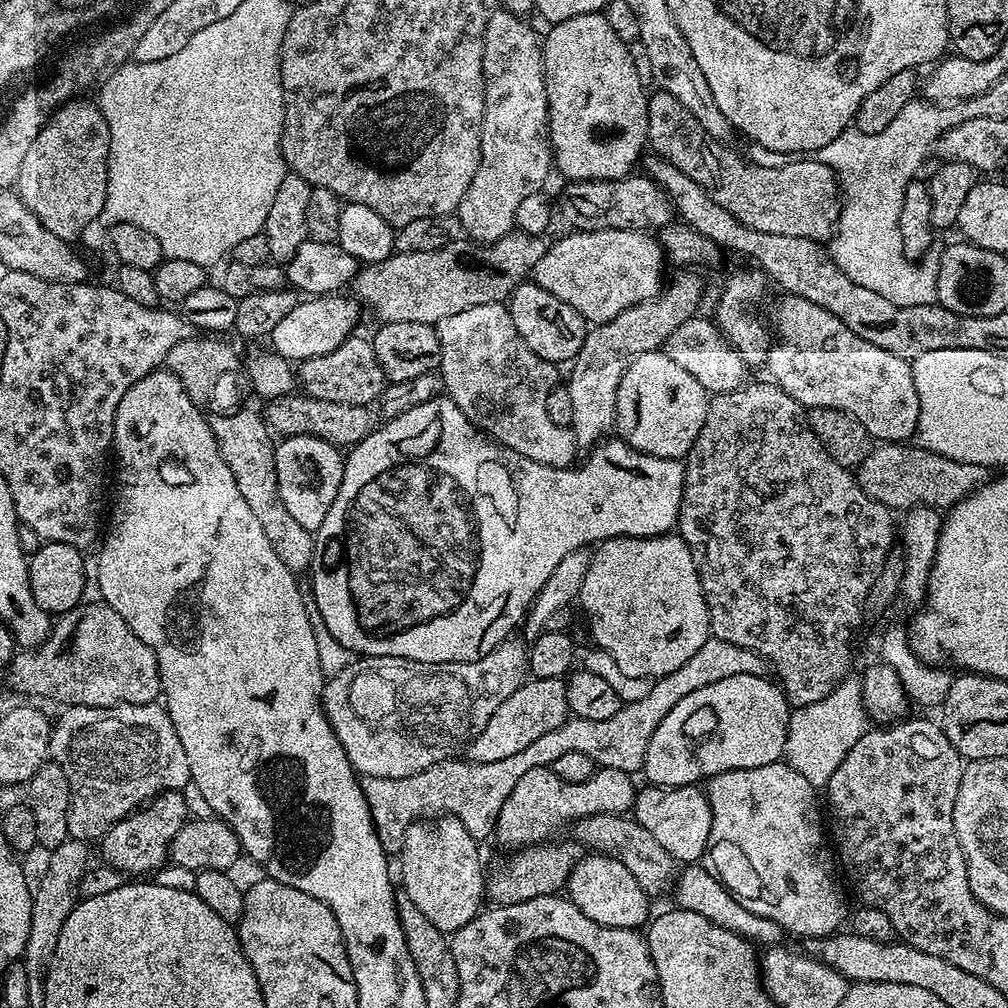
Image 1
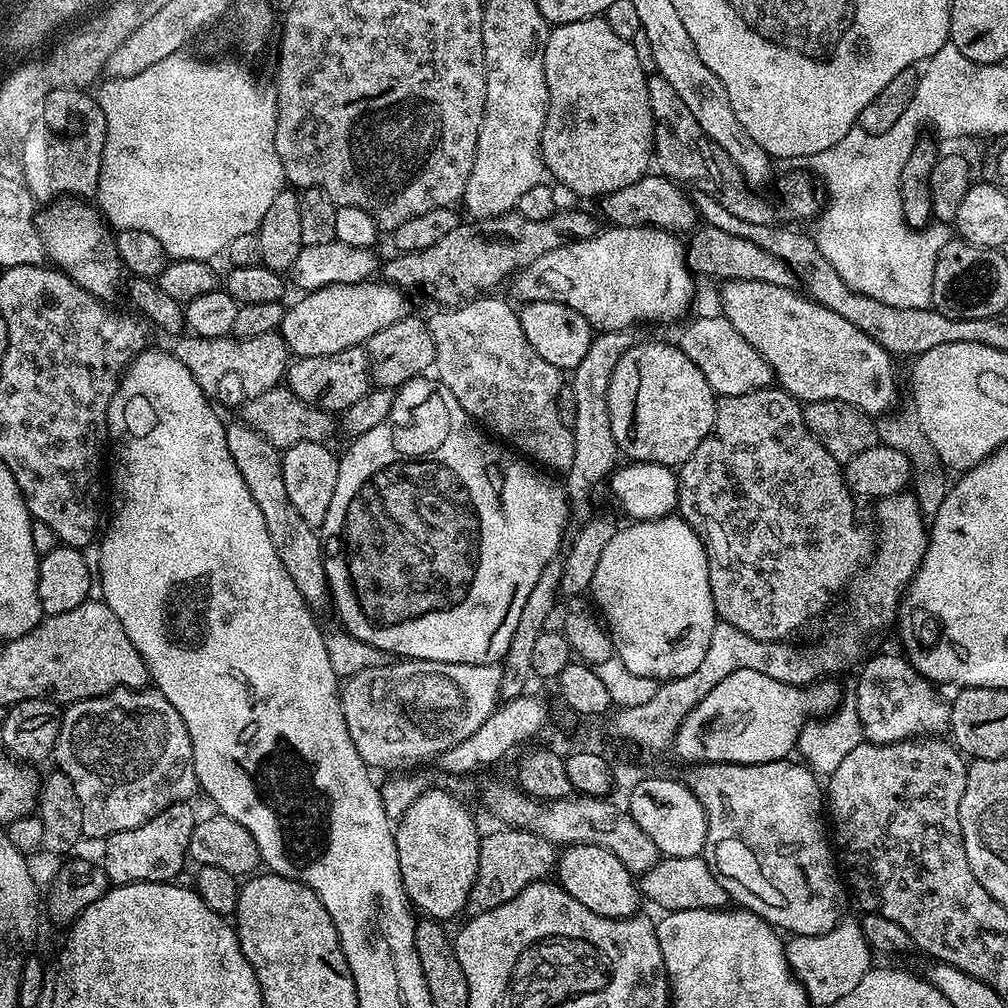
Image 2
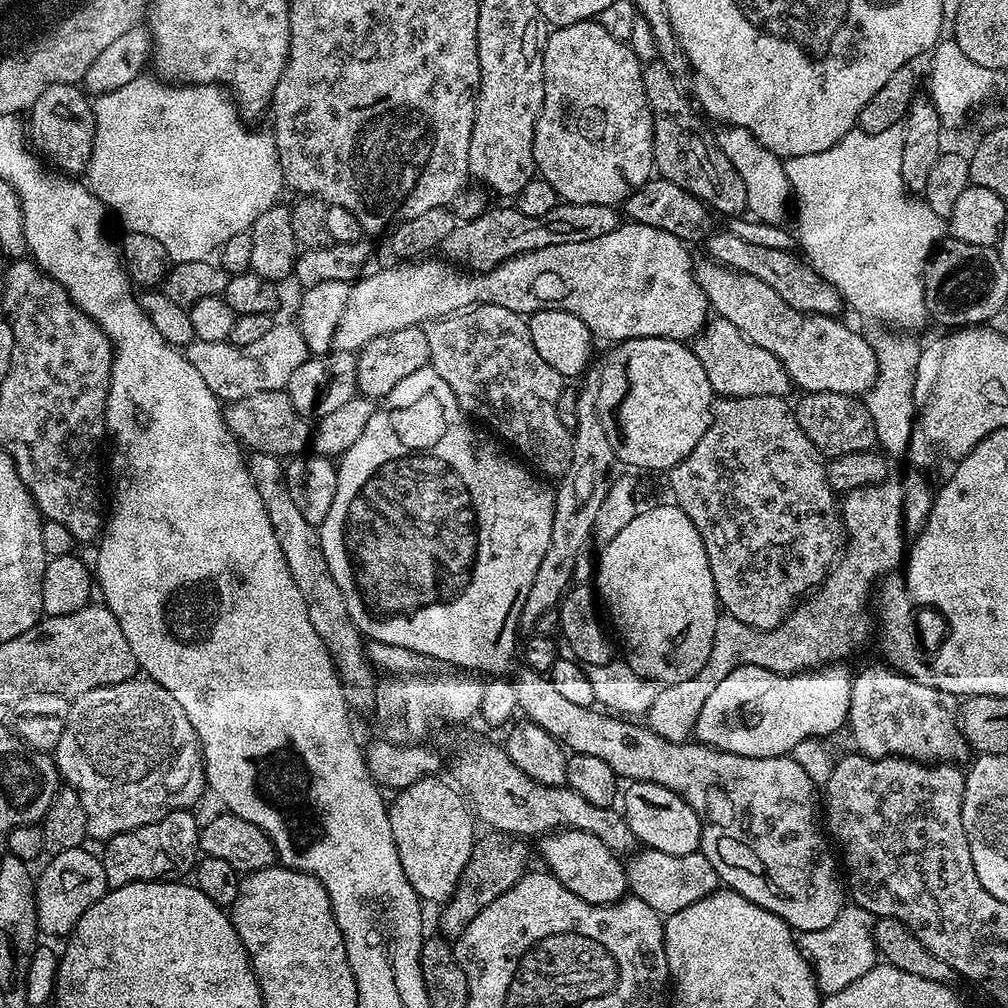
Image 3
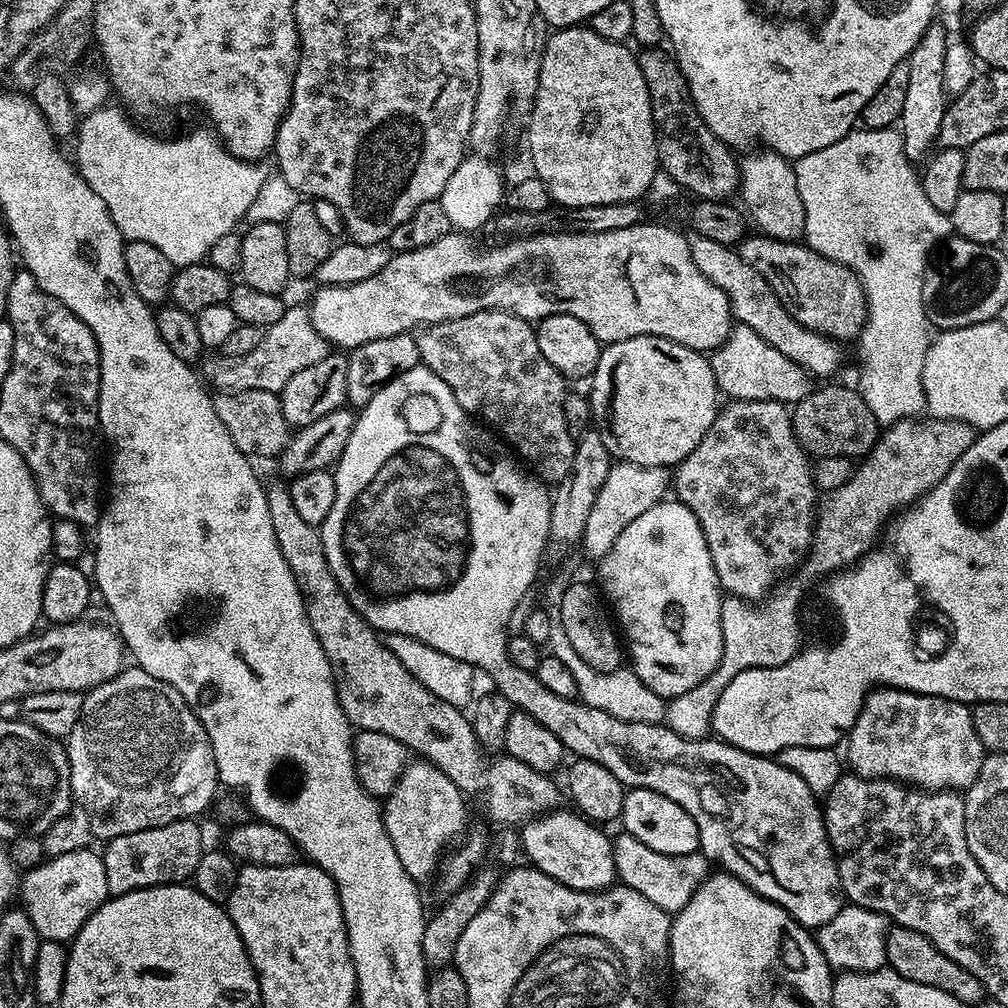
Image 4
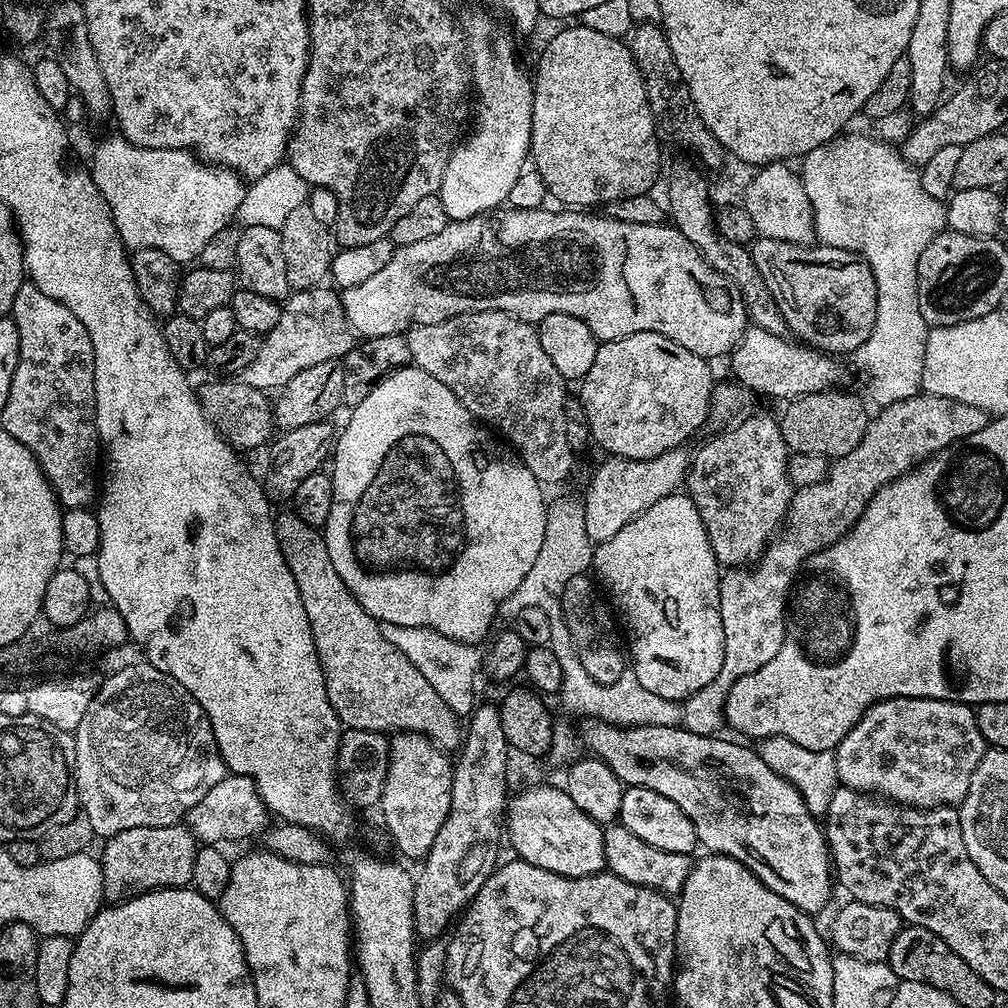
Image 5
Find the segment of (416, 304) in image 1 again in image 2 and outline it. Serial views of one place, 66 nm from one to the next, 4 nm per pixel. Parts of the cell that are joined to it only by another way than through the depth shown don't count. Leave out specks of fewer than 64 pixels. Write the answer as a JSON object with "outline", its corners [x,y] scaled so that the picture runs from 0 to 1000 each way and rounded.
{"outline":[[[552,208],[548,213],[537,218],[522,218],[514,212],[501,212],[485,218],[457,220],[453,226],[446,228],[446,232],[440,233],[438,238],[431,240],[431,244],[426,244],[424,248],[398,250],[390,253],[390,258],[385,258],[382,262],[380,259],[380,277],[389,285],[398,287],[402,291],[418,290],[419,293],[426,294],[433,304],[455,304],[469,297],[473,292],[484,292],[492,288],[492,285],[500,277],[503,279],[505,275],[521,266],[526,260],[538,256],[538,252],[546,252],[546,248],[550,248],[555,242],[568,238],[583,238],[586,234],[590,234],[593,223],[591,223],[592,215],[588,214],[583,210]]]}

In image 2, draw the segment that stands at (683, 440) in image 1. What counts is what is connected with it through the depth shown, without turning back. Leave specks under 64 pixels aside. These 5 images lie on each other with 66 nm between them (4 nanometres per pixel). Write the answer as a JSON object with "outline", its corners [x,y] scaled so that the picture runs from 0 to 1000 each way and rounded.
{"outline":[[[632,339],[621,347],[621,351],[617,351],[617,355],[613,355],[613,359],[607,368],[607,374],[603,377],[603,414],[605,415],[605,427],[609,431],[611,443],[618,451],[620,448],[623,451],[622,455],[627,458],[640,456],[646,460],[674,462],[685,454],[687,447],[694,441],[696,435],[700,435],[700,431],[706,426],[706,420],[710,414],[710,398],[711,394],[700,379],[700,375],[696,375],[696,369],[692,367],[692,363],[688,363],[688,359],[685,359],[670,340],[638,341],[638,339]]]}

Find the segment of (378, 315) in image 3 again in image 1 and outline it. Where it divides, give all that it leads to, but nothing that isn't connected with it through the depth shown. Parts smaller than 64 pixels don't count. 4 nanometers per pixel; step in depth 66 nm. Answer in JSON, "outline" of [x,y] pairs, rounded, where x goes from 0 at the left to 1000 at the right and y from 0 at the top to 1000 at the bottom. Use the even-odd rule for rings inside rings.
{"outline":[[[570,228],[563,231],[556,239],[545,241],[542,252],[534,256],[532,263],[526,268],[527,277],[538,288],[550,292],[558,300],[562,300],[580,318],[588,322],[600,321],[605,315],[617,312],[630,302],[636,302],[638,298],[647,298],[655,292],[657,277],[655,269],[661,266],[661,255],[655,248],[650,233],[642,229],[630,230],[621,228],[593,228],[592,230],[572,230]],[[345,292],[311,294],[295,300],[292,308],[272,323],[268,334],[269,348],[287,359],[297,359],[315,351],[327,351],[327,347],[339,343],[339,339],[354,328],[353,320],[359,311],[358,303],[348,293],[341,293]]]}

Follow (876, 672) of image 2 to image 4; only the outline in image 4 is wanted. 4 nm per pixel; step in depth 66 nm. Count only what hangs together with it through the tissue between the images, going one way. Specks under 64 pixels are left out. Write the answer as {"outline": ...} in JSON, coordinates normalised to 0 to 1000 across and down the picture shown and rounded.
{"outline":[[[870,682],[857,693],[855,704],[839,731],[839,758],[850,770],[861,774],[891,774],[918,784],[958,784],[970,772],[978,743],[966,724],[964,702],[934,690],[900,687],[894,683]]]}

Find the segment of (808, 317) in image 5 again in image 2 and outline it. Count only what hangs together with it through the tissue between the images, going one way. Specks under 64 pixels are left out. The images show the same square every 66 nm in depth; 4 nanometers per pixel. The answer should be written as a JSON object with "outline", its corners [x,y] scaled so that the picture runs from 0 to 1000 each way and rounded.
{"outline":[[[694,224],[682,235],[681,261],[688,271],[707,274],[710,280],[720,278],[754,278],[785,286],[788,275],[785,268],[770,254],[757,250],[750,242],[731,234],[720,232],[711,226]]]}

